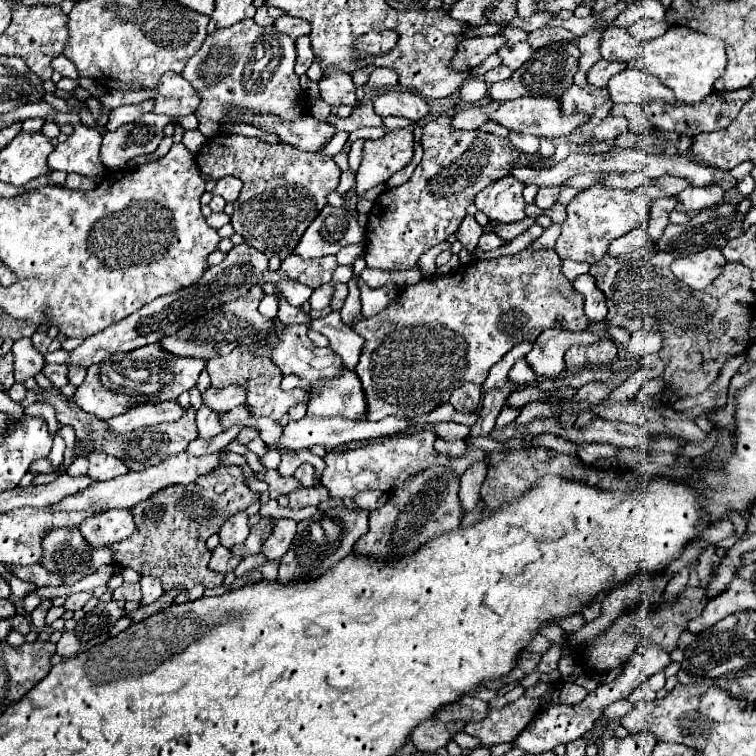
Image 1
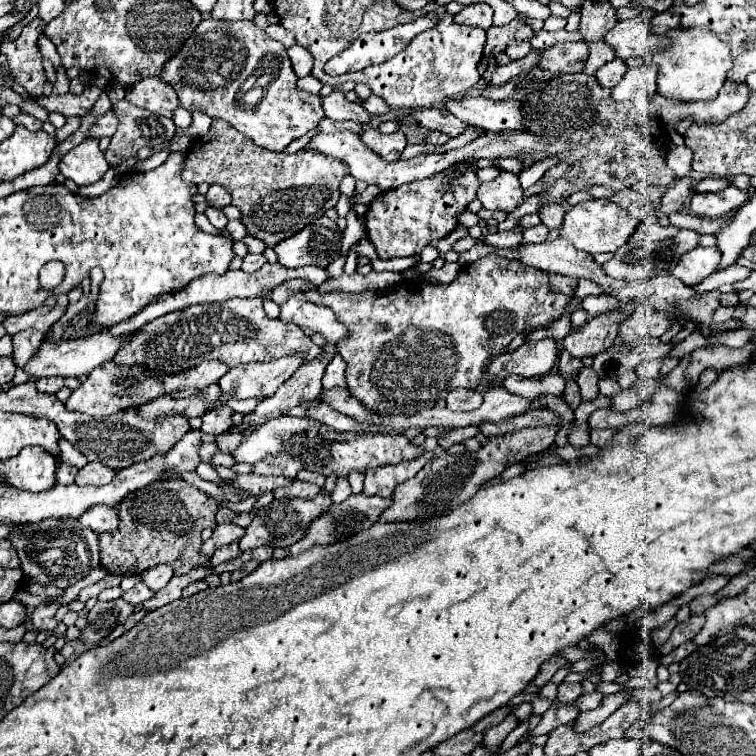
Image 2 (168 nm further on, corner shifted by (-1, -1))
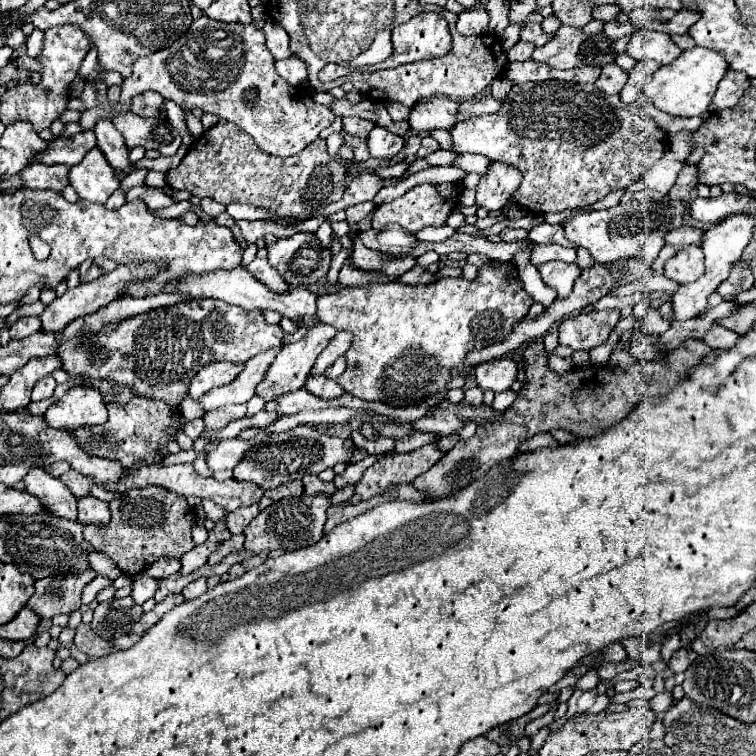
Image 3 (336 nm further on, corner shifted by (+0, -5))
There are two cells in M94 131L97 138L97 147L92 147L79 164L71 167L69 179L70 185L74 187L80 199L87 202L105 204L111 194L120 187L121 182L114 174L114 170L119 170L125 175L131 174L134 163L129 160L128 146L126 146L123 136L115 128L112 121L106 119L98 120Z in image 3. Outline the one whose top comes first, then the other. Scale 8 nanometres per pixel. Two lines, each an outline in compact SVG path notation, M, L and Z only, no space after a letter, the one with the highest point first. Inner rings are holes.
M98 120L94 131L97 138L97 148L100 148L104 153L107 163L110 163L114 170L119 170L122 174L131 174L134 163L129 160L128 146L112 121Z
M92 147L84 159L69 172L70 185L79 198L98 204L105 204L111 194L120 187L120 180L114 168L107 163L100 148Z

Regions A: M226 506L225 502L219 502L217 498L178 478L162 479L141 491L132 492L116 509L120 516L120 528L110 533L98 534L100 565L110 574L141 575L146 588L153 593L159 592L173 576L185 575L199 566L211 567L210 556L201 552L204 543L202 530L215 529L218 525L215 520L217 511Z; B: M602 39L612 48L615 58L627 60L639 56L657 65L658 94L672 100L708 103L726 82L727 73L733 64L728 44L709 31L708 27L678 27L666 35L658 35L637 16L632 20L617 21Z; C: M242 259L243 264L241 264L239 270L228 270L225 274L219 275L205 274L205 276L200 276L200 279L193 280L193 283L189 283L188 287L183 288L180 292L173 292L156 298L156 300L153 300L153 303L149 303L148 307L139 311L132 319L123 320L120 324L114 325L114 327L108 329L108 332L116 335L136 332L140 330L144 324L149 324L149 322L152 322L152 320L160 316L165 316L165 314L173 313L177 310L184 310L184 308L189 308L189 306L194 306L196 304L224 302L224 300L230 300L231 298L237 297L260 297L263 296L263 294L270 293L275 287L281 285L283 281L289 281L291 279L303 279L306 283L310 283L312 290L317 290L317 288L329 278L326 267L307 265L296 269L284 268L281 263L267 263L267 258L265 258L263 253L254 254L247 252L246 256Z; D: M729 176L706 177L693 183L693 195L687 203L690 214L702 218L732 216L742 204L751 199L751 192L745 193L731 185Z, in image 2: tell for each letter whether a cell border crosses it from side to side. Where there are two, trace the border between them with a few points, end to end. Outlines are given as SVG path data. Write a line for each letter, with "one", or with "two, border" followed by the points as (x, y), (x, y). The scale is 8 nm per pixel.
A: two, border (139, 574), (149, 567), (165, 563), (173, 570), (174, 575)
B: two, border (666, 35), (667, 43), (665, 46), (657, 49), (646, 59)
C: two, border (266, 263), (251, 272), (239, 269)
D: two, border (731, 185), (712, 192), (693, 193)

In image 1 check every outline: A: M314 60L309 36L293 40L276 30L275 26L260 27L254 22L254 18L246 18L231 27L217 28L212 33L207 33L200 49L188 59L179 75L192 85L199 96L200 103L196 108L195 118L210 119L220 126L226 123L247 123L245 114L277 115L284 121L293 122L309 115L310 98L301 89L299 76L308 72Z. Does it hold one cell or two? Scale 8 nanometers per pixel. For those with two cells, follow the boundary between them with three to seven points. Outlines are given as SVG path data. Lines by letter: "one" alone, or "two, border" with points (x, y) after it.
A: two, border (295, 40), (293, 70), (299, 75)

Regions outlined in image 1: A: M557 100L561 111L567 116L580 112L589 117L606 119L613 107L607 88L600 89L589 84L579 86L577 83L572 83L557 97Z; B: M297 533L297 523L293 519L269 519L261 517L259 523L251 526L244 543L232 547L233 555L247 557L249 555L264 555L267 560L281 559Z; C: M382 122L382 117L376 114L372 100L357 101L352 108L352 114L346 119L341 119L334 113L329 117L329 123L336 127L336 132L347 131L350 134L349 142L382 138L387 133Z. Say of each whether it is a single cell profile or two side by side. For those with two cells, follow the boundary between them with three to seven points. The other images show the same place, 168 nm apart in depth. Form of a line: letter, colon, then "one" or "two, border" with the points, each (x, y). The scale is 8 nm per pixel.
A: one
B: two, border (275, 520), (272, 523), (271, 534), (260, 547), (261, 553)
C: two, border (383, 126), (364, 125), (349, 133)

